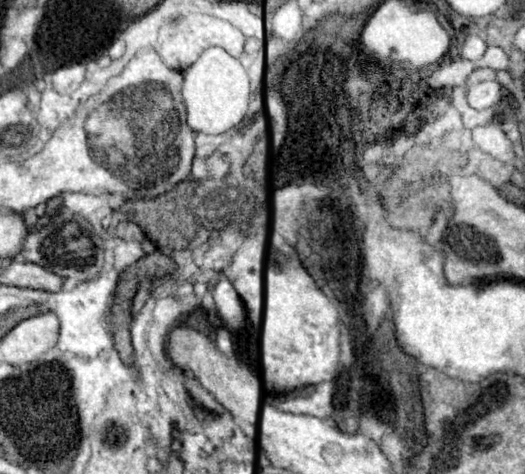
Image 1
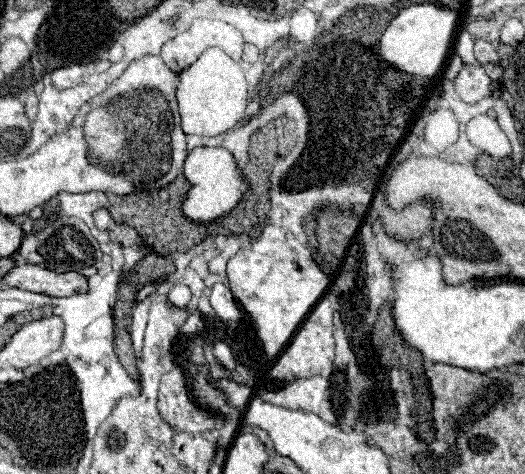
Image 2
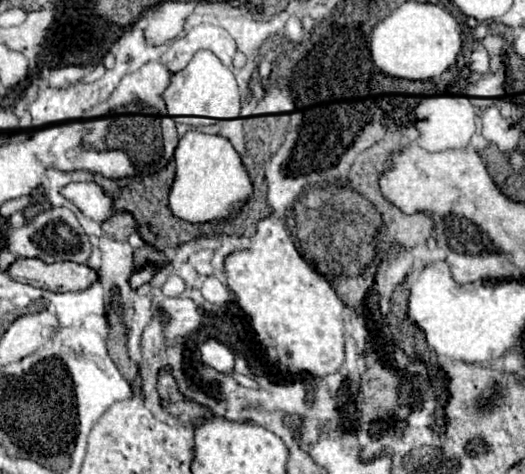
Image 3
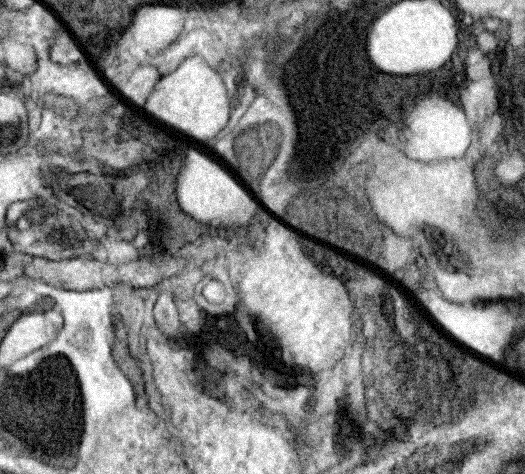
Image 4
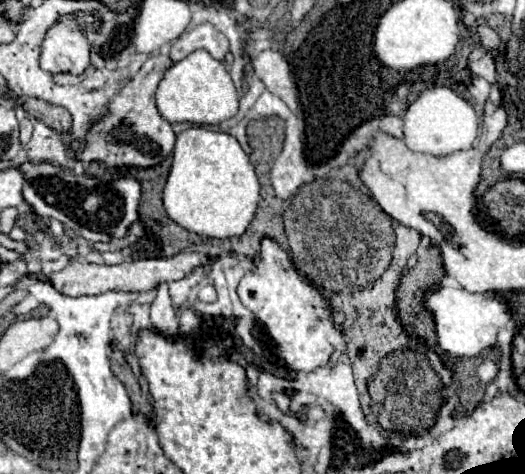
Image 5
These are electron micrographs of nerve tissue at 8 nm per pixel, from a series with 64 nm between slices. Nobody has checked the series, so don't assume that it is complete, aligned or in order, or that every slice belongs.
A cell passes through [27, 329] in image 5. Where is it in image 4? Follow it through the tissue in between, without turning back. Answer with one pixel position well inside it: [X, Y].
[31, 332]

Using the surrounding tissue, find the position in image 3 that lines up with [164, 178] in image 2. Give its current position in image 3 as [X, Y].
[157, 169]

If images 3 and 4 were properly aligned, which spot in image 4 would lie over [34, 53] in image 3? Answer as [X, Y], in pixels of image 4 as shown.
[43, 36]

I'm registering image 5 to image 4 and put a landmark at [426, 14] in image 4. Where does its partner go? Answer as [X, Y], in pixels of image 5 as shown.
[430, 10]

